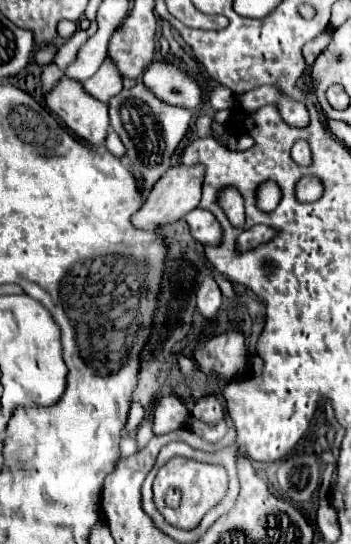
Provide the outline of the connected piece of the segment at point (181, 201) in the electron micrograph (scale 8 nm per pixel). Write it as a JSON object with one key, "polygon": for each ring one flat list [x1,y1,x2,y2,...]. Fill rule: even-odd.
{"polygon":[[176,163,174,167,170,167,164,173,164,177,160,177,160,181,156,181,156,185,146,195,144,207,136,215,132,215,134,227,140,227,140,229,158,229,158,227,164,227,168,223,178,221,188,211,196,209,198,203,200,203,200,189,202,189,200,181,204,181,204,167,202,165,190,165,188,167,188,165]]}

